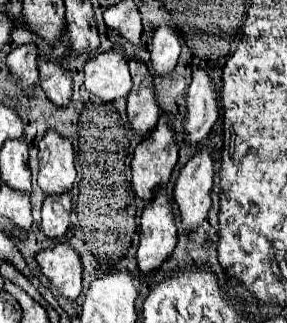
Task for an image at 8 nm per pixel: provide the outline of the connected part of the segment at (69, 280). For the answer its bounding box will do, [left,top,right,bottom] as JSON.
[35,242,81,300]

